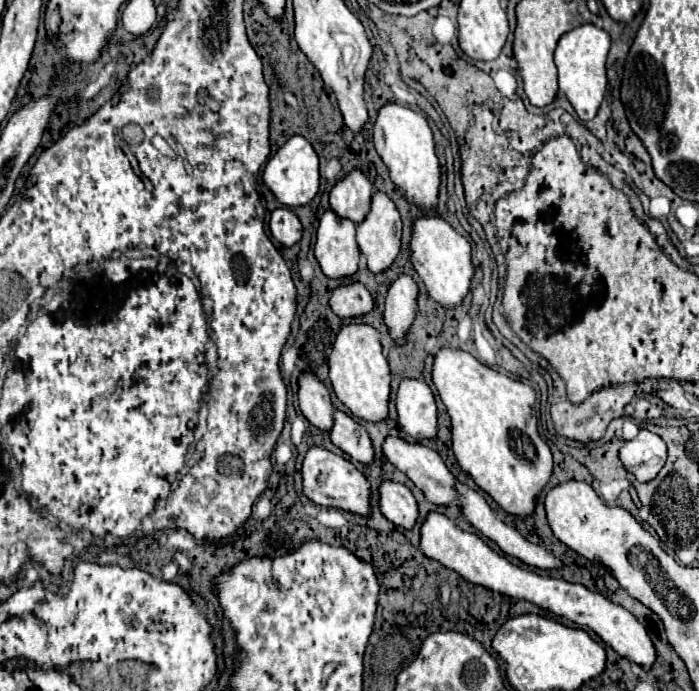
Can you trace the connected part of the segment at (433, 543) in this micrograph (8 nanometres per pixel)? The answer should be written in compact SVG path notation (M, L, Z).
M440 512L426 514L426 518L420 526L420 550L424 556L438 560L440 564L444 564L450 570L456 570L464 580L468 580L472 584L480 584L492 592L500 592L510 598L534 602L536 606L548 610L560 618L576 622L576 626L580 626L580 628L588 628L588 630L596 632L604 640L604 644L612 646L612 650L618 656L626 658L632 664L652 668L656 662L656 648L654 648L646 628L624 606L612 604L602 594L590 592L582 584L570 584L560 578L540 576L532 570L524 570L524 568L510 564L504 556L496 554L478 534L460 530L450 518L446 518Z

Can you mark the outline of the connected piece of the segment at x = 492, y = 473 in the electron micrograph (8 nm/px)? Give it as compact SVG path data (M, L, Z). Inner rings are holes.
M440 348L432 364L432 382L438 390L440 400L446 406L446 412L452 422L452 452L458 466L470 474L480 490L492 496L506 512L516 516L530 516L538 492L548 484L552 474L552 454L548 444L538 434L538 420L532 414L534 388L508 378L502 372L492 370L490 366L478 362L472 354L458 348Z

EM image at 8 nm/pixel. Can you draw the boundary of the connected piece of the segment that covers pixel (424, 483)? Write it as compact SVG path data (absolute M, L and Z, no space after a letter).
M386 436L384 438L384 444L382 444L382 452L384 452L386 460L390 464L394 464L398 470L402 470L414 482L414 486L418 486L424 492L424 496L430 502L434 502L438 506L446 506L452 500L460 500L460 496L454 490L454 482L456 480L448 472L444 460L438 456L436 450L432 450L432 448L420 444L420 442L408 442L408 440L398 438L398 436Z

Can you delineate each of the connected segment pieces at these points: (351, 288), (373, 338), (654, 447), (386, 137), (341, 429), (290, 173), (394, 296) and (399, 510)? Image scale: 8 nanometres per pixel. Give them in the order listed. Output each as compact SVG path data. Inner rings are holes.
M352 282L346 286L338 286L332 292L330 308L340 318L354 318L370 312L374 308L374 300L364 284Z
M346 324L338 330L328 356L330 382L338 400L350 408L350 412L368 422L380 422L388 416L390 398L390 368L382 352L380 334L370 324Z
M642 428L634 440L622 444L620 460L638 482L650 482L666 462L666 444L658 434Z
M384 104L378 110L372 134L374 146L384 164L390 168L390 178L400 188L400 192L416 206L422 206L426 210L436 208L440 188L440 164L434 152L434 138L426 118L400 104Z
M334 410L332 418L334 418L334 424L330 428L332 444L338 446L352 460L370 464L374 460L374 450L372 450L368 432L358 422L354 422L348 414L344 414L340 410Z
M292 136L286 144L278 148L278 152L268 160L262 182L270 188L270 192L276 196L276 200L284 206L302 206L308 204L320 186L320 172L318 172L318 156L310 142L304 136Z
M400 276L388 290L384 322L392 334L392 338L400 338L412 326L412 318L416 316L416 296L418 286L410 276Z
M384 480L378 488L378 494L380 512L396 526L410 530L418 518L418 506L412 492L404 484Z

